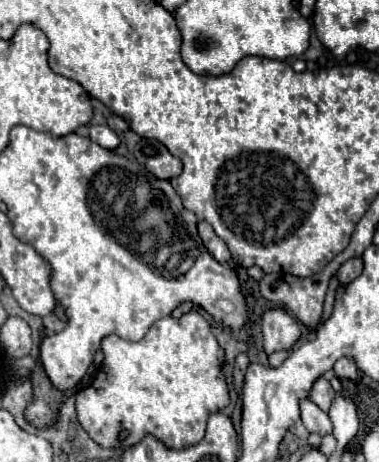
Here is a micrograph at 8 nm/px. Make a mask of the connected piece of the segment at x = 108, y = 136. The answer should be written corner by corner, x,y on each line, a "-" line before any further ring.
90,125
88,133
90,133
92,141
96,141
98,145
102,145
106,149
116,149
120,143
118,135
108,125

